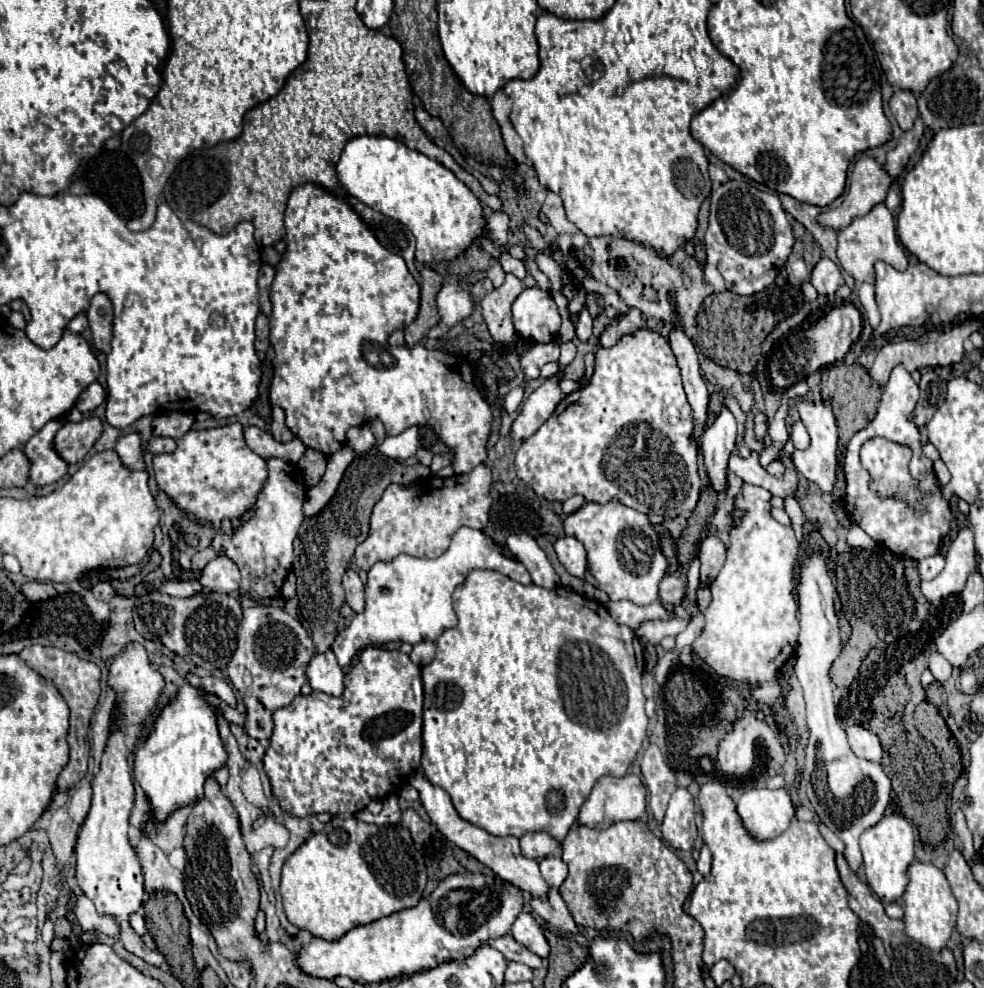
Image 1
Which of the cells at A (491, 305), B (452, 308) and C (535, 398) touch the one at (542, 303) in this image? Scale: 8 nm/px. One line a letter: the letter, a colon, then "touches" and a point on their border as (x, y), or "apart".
A: touches (512, 314)
B: apart
C: apart

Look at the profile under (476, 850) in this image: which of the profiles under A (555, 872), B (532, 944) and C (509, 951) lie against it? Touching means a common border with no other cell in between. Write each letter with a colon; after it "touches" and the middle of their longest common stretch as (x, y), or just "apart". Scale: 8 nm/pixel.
A: touches (541, 874)
B: apart
C: apart

